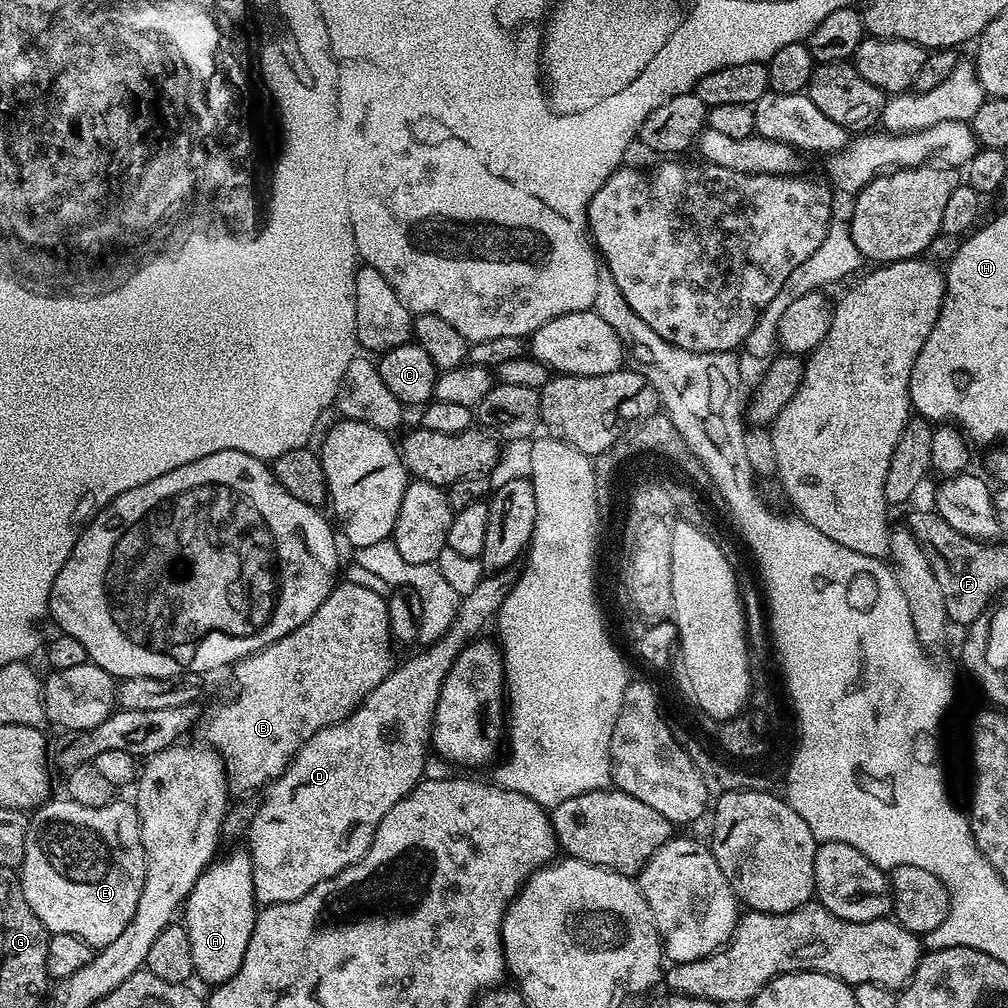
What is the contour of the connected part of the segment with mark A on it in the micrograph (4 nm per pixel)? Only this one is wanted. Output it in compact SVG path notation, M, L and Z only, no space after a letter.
M232 852L225 860L219 860L205 868L182 909L182 923L190 934L190 954L194 954L194 973L208 986L219 986L238 974L242 958L246 958L246 946L250 946L250 934L254 934L258 911L251 852Z

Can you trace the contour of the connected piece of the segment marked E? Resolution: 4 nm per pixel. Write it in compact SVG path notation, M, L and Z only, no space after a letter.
M67 798L49 799L31 813L28 821L28 841L24 862L20 865L20 885L30 902L30 910L38 914L52 934L74 934L93 949L105 948L134 918L138 898L144 889L146 862L140 819L135 803L113 802L106 806L78 806Z

